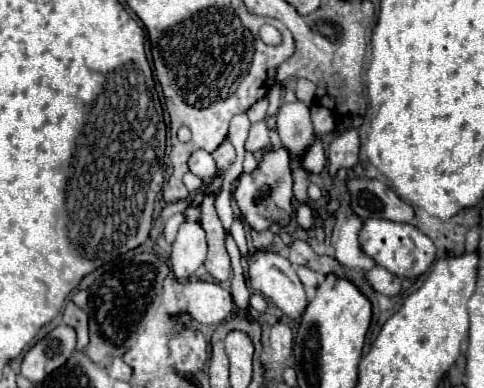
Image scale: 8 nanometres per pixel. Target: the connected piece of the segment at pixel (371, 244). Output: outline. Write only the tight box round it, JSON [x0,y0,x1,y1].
[359,219,435,279]

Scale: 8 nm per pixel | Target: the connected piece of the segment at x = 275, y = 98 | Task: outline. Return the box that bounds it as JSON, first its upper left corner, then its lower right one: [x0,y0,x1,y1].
[265,83,281,117]

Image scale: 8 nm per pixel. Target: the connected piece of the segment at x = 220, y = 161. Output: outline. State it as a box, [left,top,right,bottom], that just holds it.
[213,139,235,171]

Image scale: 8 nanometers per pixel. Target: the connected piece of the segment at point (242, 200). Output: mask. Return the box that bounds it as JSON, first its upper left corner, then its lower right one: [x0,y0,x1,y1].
[235,149,295,233]

